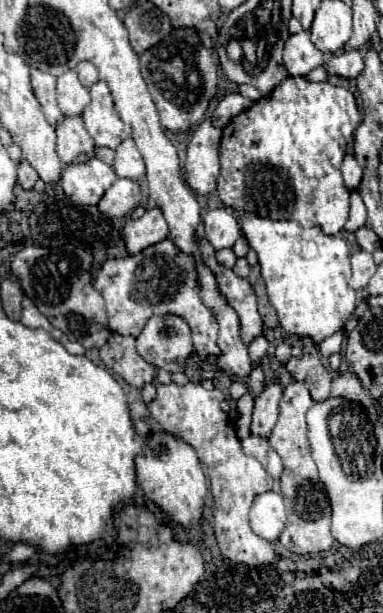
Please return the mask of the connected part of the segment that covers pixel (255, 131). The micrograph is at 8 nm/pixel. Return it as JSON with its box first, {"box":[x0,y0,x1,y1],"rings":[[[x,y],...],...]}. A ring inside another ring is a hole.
{"box":[218,76,362,236],"rings":[[[304,76],[302,78],[286,78],[268,96],[260,98],[248,110],[244,110],[236,118],[232,118],[232,122],[224,128],[222,142],[220,142],[220,176],[218,176],[218,196],[220,196],[220,200],[224,202],[224,206],[228,206],[232,210],[238,210],[238,212],[250,212],[250,214],[256,214],[256,216],[262,216],[262,218],[272,218],[272,220],[296,220],[298,224],[302,224],[302,227],[305,228],[317,228],[318,226],[322,228],[324,234],[330,234],[330,236],[340,234],[346,220],[348,220],[348,208],[350,208],[350,192],[344,186],[340,164],[342,164],[342,158],[346,154],[346,144],[352,138],[360,120],[362,120],[362,114],[358,112],[356,98],[346,88],[338,88],[338,86],[332,86],[328,82],[312,82]]]}

